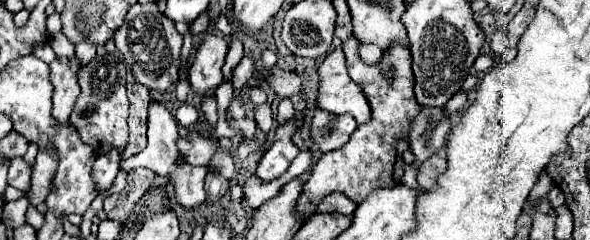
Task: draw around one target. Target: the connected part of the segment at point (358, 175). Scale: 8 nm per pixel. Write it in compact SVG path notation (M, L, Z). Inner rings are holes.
M354 34L344 42L346 66L350 78L362 86L370 102L372 120L368 124L358 126L352 138L342 148L322 154L322 158L314 164L310 178L306 180L296 204L296 218L300 222L314 216L322 198L332 192L340 192L348 196L352 202L360 204L370 194L370 190L394 186L400 182L404 174L402 152L408 148L406 142L406 130L410 126L408 118L418 114L418 102L414 96L414 76L410 68L412 62L410 52L402 50L402 46L394 46L394 50L390 50L390 54L384 54L378 64L366 66L356 54L358 46L360 42L358 38L354 38Z

